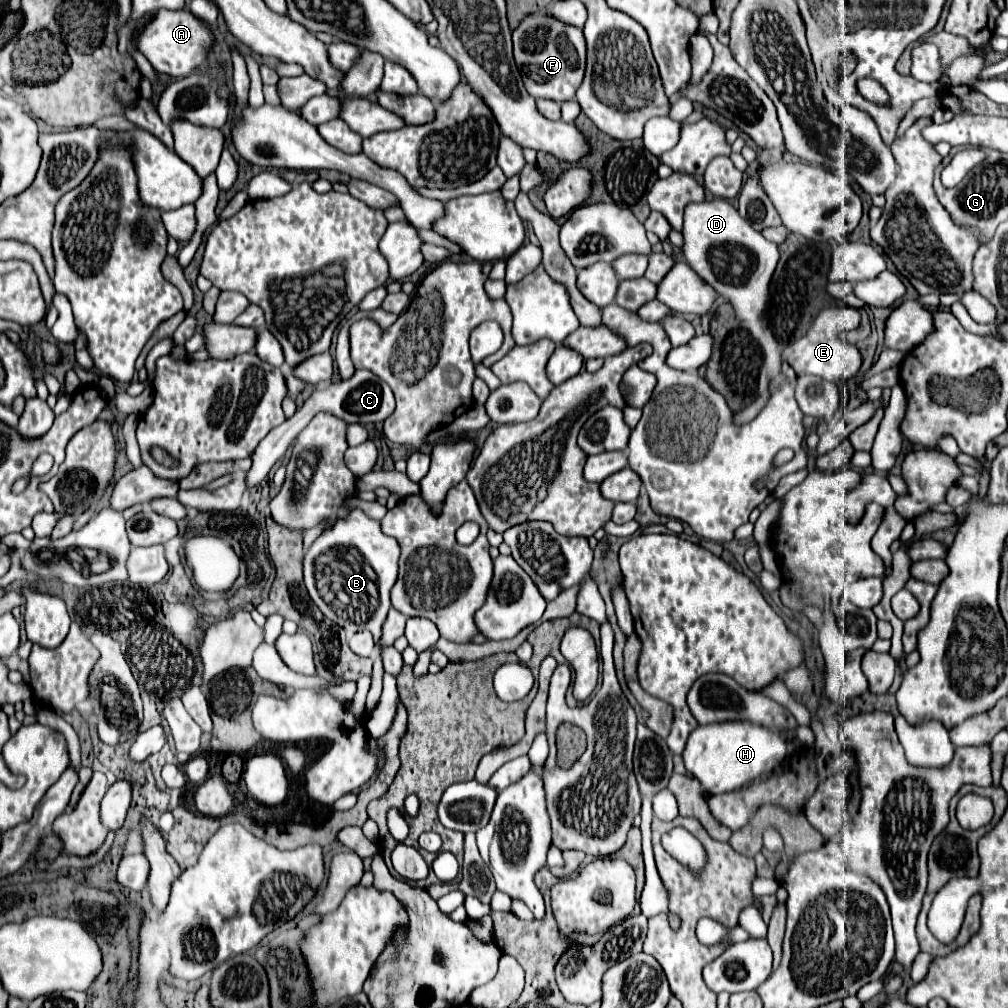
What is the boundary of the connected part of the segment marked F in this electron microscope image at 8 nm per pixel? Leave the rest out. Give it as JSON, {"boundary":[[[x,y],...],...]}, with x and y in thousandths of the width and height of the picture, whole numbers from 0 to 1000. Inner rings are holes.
{"boundary":[[[523,15],[509,31],[509,53],[521,88],[531,98],[549,98],[553,102],[570,98],[572,86],[580,76],[580,37],[574,27],[564,27],[547,15]]]}

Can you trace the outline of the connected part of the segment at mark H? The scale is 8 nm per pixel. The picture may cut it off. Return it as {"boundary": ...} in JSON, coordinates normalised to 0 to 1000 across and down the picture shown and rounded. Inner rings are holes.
{"boundary":[[[741,715],[727,717],[705,717],[693,719],[682,735],[678,745],[680,761],[689,769],[697,783],[703,787],[721,787],[731,785],[743,779],[747,773],[771,761],[781,749],[781,735],[759,721],[751,721]]]}

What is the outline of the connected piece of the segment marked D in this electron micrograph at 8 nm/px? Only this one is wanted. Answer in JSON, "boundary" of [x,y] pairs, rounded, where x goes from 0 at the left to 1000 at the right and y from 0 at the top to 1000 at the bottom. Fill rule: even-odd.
{"boundary":[[[699,197],[680,205],[678,253],[691,273],[721,295],[733,316],[751,314],[763,299],[763,279],[773,259],[773,247],[749,229],[721,197]]]}

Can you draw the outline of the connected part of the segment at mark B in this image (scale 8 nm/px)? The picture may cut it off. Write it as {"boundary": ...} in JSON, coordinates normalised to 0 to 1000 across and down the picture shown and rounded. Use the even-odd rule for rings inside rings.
{"boundary":[[[350,505],[344,515],[334,517],[328,527],[316,531],[301,553],[301,566],[311,568],[309,572],[303,572],[303,580],[311,590],[314,602],[320,606],[322,612],[334,616],[344,626],[366,624],[372,632],[372,644],[378,649],[382,666],[390,672],[398,668],[399,651],[391,641],[377,644],[375,637],[378,620],[388,602],[386,586],[394,576],[394,555],[394,537],[380,531],[376,517],[366,515],[358,505]]]}

